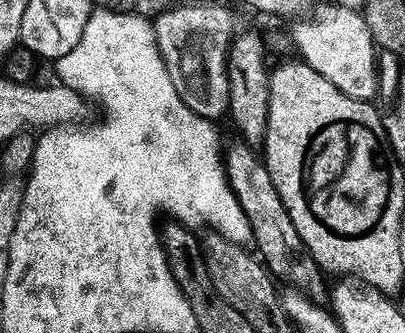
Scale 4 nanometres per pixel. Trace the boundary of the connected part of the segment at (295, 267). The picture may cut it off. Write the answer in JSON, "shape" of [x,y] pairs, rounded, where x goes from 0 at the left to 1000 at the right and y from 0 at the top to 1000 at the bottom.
{"shape":[[[593,423],[593,432],[560,444],[556,486],[573,577],[588,592],[590,613],[620,670],[627,733],[642,745],[640,769],[672,832],[751,877],[773,904],[798,901],[798,886],[800,895],[805,886],[798,811],[751,739],[736,688],[716,661],[714,634],[677,556],[659,492],[644,480],[640,486],[632,465],[635,456],[610,426]]]}

